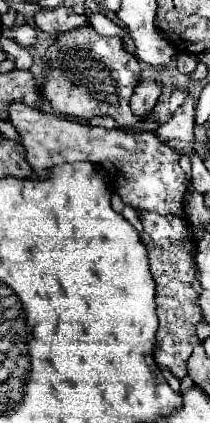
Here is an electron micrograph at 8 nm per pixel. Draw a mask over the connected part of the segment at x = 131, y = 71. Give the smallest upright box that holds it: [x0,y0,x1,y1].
[41,25,140,127]

